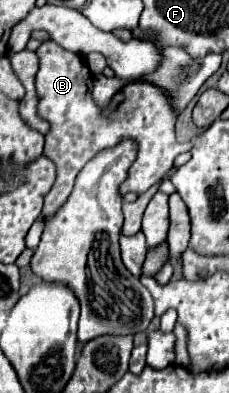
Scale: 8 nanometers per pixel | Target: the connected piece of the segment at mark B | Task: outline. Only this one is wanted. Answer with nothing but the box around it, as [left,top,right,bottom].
[36,41,192,217]

